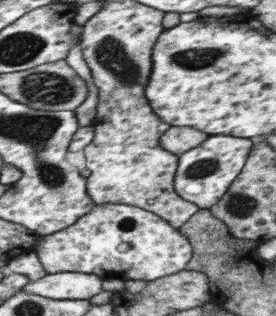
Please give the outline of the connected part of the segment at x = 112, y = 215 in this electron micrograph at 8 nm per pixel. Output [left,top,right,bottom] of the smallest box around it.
[36,204,193,281]

